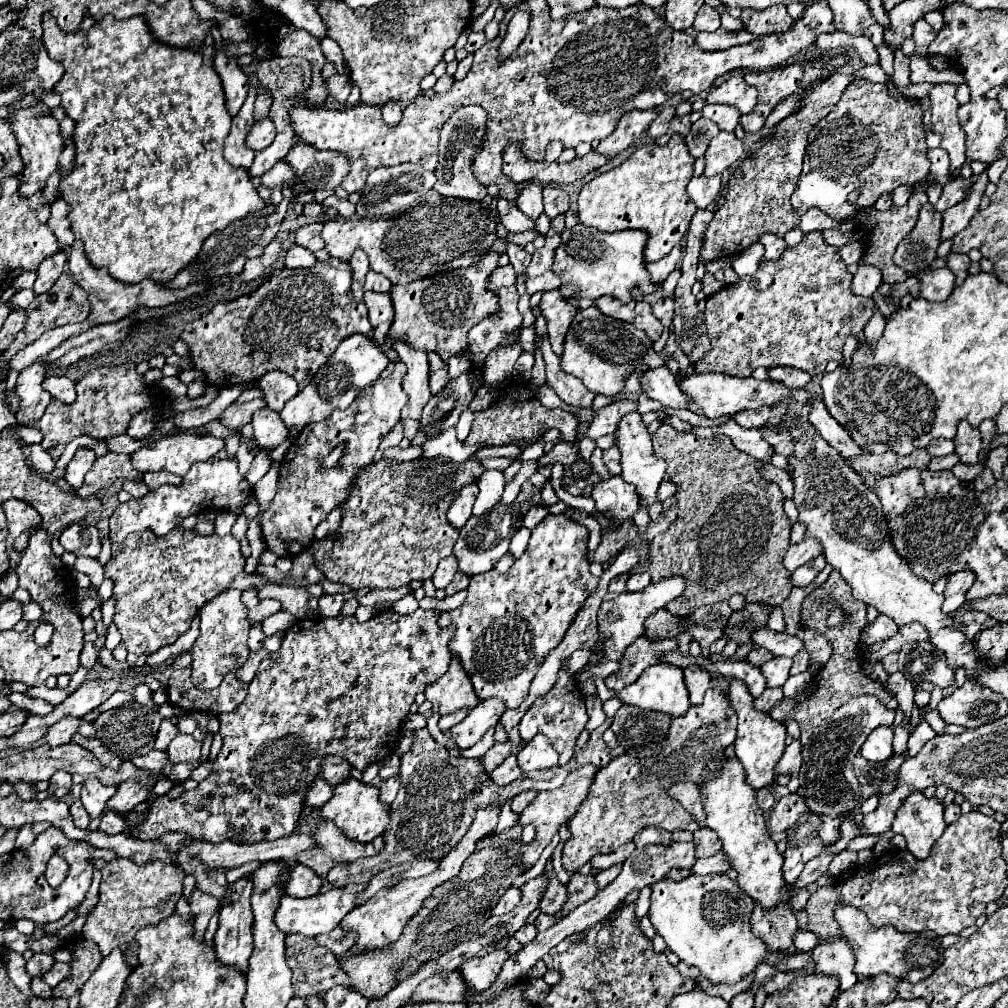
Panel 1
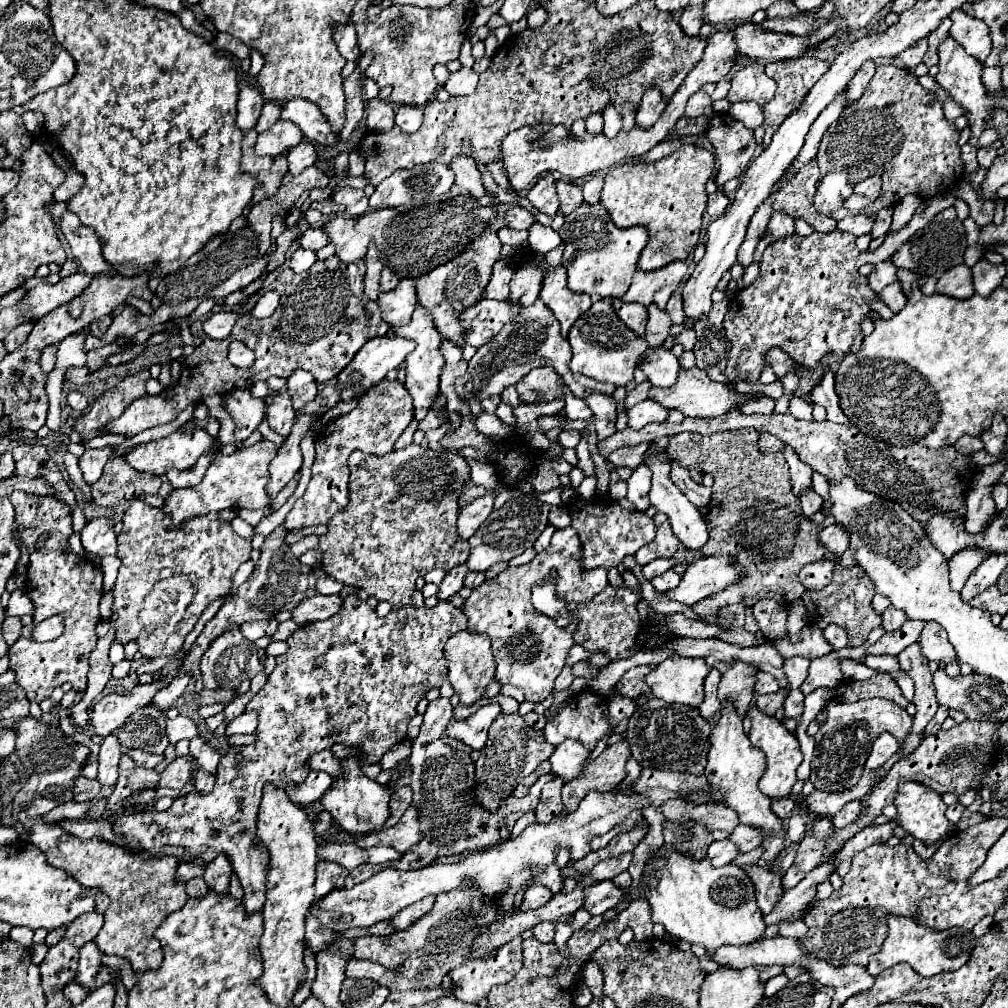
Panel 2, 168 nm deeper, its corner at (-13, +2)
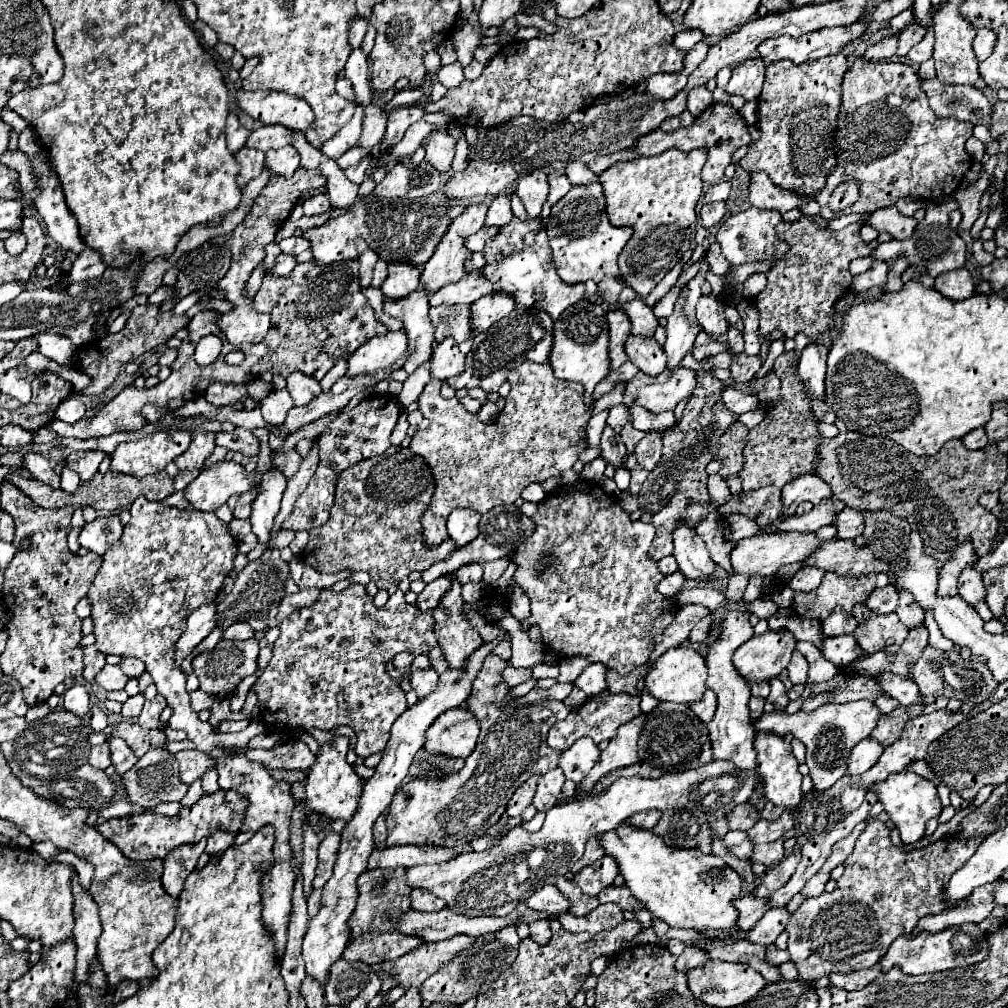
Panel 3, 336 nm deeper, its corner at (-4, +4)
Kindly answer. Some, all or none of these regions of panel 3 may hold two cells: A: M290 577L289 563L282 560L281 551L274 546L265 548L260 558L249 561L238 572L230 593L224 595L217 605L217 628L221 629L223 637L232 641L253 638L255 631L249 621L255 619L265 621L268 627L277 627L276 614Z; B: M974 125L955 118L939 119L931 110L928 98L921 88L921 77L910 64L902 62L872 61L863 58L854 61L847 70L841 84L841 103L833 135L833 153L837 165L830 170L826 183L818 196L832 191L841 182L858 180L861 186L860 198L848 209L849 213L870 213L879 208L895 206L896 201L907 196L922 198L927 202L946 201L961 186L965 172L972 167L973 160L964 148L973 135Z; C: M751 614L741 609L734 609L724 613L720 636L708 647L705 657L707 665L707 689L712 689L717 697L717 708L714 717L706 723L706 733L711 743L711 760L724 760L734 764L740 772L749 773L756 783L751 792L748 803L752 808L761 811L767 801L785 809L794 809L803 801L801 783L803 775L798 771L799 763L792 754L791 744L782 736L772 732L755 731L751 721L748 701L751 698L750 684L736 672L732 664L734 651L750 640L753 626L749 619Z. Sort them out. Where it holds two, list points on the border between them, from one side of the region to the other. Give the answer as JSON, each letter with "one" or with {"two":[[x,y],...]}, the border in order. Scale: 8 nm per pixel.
{"A":{"two":[[248,622],[236,621],[231,623],[223,633]]},"B":"one","C":{"two":[[755,731],[752,745],[756,753],[758,770],[764,782],[763,790],[767,800]]}}

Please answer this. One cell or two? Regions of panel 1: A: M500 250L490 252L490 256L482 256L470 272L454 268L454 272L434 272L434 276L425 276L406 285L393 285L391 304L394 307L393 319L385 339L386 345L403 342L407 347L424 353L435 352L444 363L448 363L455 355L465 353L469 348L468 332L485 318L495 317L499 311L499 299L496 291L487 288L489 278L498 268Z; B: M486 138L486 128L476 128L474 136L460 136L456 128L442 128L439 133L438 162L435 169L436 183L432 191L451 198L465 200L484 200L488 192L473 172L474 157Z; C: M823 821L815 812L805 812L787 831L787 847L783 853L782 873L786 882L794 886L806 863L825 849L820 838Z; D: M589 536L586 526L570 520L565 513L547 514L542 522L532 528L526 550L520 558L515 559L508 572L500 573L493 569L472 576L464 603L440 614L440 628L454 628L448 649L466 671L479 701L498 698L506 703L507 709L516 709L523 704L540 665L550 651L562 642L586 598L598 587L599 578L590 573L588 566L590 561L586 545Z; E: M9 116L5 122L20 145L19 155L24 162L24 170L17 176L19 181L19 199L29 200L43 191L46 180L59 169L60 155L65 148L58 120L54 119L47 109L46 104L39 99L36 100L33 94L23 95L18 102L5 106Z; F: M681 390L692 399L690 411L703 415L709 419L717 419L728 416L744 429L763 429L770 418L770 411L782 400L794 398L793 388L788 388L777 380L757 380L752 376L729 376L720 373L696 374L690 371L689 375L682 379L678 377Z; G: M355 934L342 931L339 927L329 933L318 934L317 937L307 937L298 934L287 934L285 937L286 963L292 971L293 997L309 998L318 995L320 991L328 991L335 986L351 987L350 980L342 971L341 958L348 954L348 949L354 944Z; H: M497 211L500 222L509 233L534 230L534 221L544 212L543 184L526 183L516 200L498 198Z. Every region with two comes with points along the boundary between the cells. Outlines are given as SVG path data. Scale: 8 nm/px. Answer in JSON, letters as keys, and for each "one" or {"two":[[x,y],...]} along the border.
{"A":"one","B":"one","C":"one","D":"one","E":"one","F":{"two":[[769,407],[762,406],[757,409],[741,411],[732,417]]},"G":{"two":[[315,937],[323,947],[329,949],[339,960]]},"H":{"two":[[513,201],[520,210],[534,220]]}}

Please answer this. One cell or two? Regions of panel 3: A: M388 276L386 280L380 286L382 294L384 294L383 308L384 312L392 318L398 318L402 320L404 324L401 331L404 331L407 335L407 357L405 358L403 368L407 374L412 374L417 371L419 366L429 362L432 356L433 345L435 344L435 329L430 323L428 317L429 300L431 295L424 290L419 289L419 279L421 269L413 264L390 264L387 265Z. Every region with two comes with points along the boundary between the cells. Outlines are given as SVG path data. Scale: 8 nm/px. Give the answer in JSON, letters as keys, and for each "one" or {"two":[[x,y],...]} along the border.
{"A":{"two":[[418,289],[416,288],[400,299],[384,299]]}}

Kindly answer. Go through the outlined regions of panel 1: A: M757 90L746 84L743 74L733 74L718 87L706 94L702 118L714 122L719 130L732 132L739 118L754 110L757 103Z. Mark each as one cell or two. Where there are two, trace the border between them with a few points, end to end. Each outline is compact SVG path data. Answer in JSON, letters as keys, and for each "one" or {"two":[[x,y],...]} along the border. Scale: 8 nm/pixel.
{"A":{"two":[[705,103],[731,105],[742,115]]}}

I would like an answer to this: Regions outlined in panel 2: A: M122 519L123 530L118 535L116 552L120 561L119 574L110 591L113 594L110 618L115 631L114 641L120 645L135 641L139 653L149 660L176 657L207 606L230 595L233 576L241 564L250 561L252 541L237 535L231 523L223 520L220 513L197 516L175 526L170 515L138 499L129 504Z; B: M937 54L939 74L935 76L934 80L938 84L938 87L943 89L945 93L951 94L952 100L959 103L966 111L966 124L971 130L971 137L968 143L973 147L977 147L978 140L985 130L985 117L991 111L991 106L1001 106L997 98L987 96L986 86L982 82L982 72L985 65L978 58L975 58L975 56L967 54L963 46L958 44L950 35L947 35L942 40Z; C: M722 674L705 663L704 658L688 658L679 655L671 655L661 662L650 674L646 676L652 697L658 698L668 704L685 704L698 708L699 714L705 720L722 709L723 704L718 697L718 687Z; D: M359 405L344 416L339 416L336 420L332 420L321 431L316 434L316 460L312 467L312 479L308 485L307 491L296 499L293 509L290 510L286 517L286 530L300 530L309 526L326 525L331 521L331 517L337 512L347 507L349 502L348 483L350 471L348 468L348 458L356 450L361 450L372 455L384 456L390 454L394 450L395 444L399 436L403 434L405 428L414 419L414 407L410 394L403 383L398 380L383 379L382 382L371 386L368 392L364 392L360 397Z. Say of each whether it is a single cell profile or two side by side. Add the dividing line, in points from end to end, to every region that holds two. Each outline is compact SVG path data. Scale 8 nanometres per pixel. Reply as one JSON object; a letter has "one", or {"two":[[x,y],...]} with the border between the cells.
{"A":"one","B":"one","C":{"two":[[711,669],[703,683],[703,699],[698,707]]},"D":"one"}

